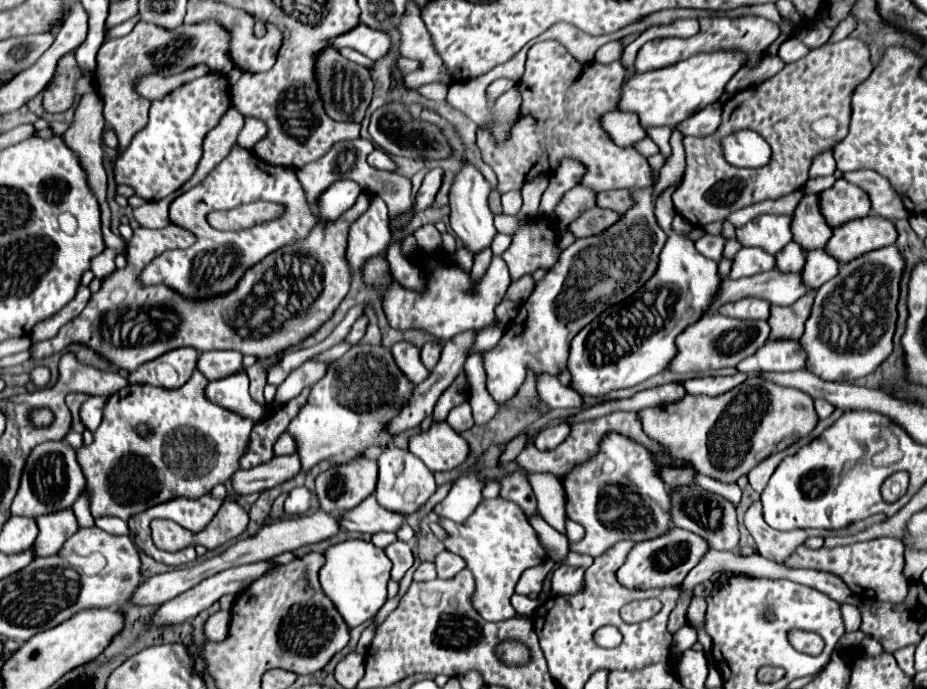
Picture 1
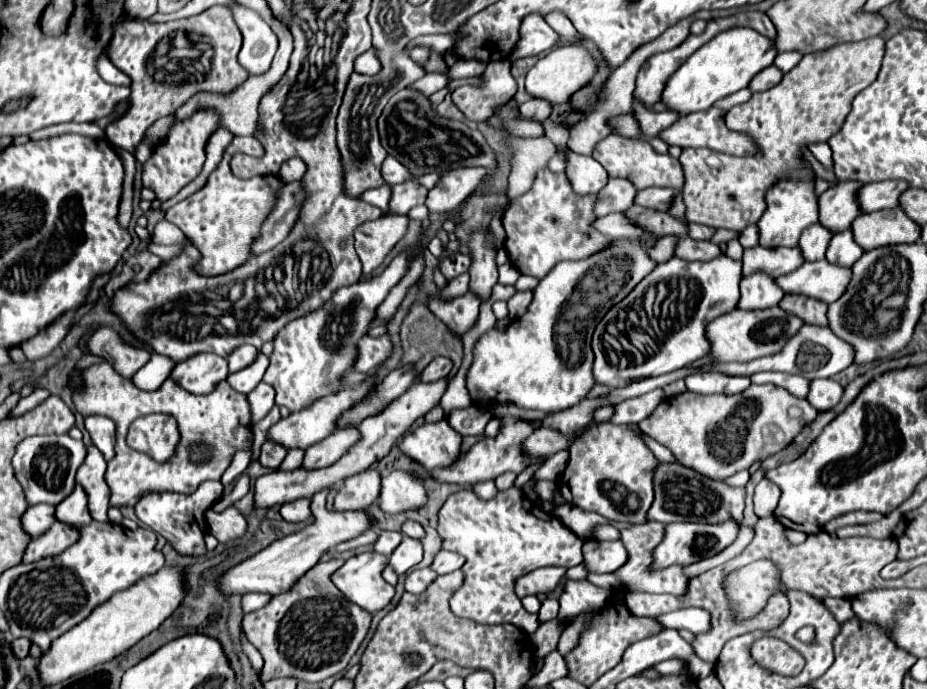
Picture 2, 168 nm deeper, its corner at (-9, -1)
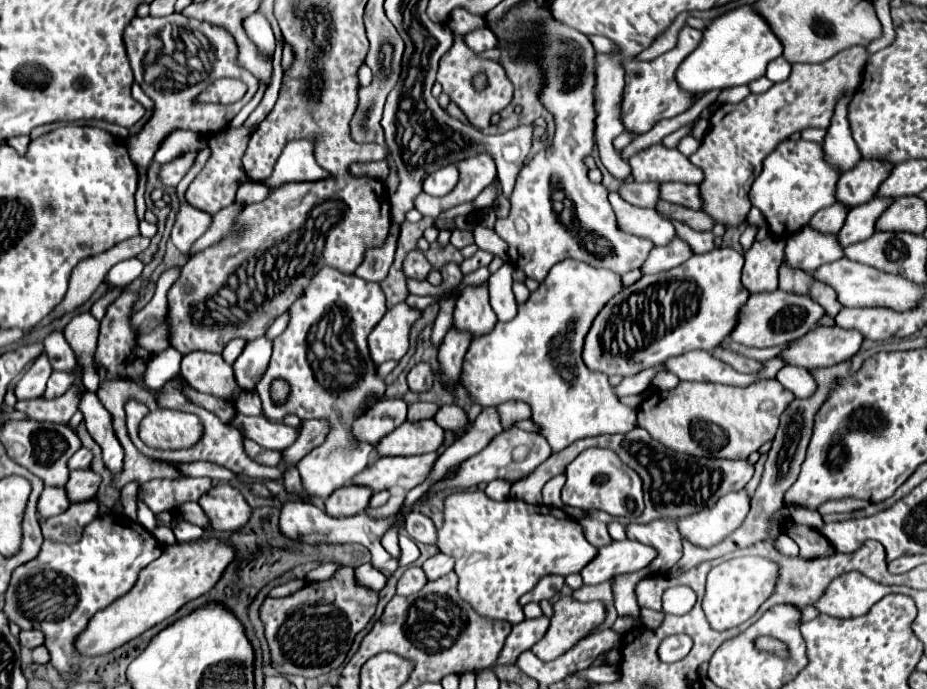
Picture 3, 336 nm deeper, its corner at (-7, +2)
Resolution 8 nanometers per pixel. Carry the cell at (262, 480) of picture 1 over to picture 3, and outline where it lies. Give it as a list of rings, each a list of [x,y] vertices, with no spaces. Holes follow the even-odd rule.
[[[379,400],[351,426],[351,436],[367,444],[379,444],[389,432],[399,428],[407,418],[407,404],[403,400]]]

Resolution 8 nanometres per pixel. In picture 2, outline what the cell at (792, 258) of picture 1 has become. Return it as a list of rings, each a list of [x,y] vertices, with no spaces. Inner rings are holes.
[[[813,223],[807,227],[799,239],[799,247],[807,261],[817,261],[825,257],[825,251],[829,247],[829,241],[833,239],[833,231],[823,227],[821,223]]]

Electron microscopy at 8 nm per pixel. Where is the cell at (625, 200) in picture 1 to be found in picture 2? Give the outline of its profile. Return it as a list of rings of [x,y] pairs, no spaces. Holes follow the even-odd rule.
[[[649,187],[649,189],[643,189],[641,195],[637,195],[637,205],[651,207],[651,209],[657,209],[657,211],[669,211],[675,193],[677,193],[675,189]]]

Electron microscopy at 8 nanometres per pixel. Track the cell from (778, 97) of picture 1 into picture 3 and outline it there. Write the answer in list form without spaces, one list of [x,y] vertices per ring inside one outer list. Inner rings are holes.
[[[853,46],[823,64],[793,64],[791,76],[773,84],[767,92],[749,94],[739,104],[717,106],[709,120],[711,128],[707,136],[699,150],[689,156],[689,160],[703,170],[703,182],[699,184],[699,196],[703,196],[701,210],[723,226],[743,224],[751,208],[749,190],[753,180],[761,174],[765,156],[795,132],[807,128],[827,130],[837,102],[857,92],[869,58],[867,46]]]

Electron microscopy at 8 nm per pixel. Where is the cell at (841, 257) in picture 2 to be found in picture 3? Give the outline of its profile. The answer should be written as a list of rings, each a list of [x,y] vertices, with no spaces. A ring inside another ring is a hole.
[[[873,198],[871,202],[853,208],[847,214],[847,220],[843,224],[843,228],[837,232],[837,240],[841,244],[841,248],[847,248],[855,242],[863,242],[867,240],[875,230],[875,220],[881,216],[881,212],[891,204],[889,198]]]

